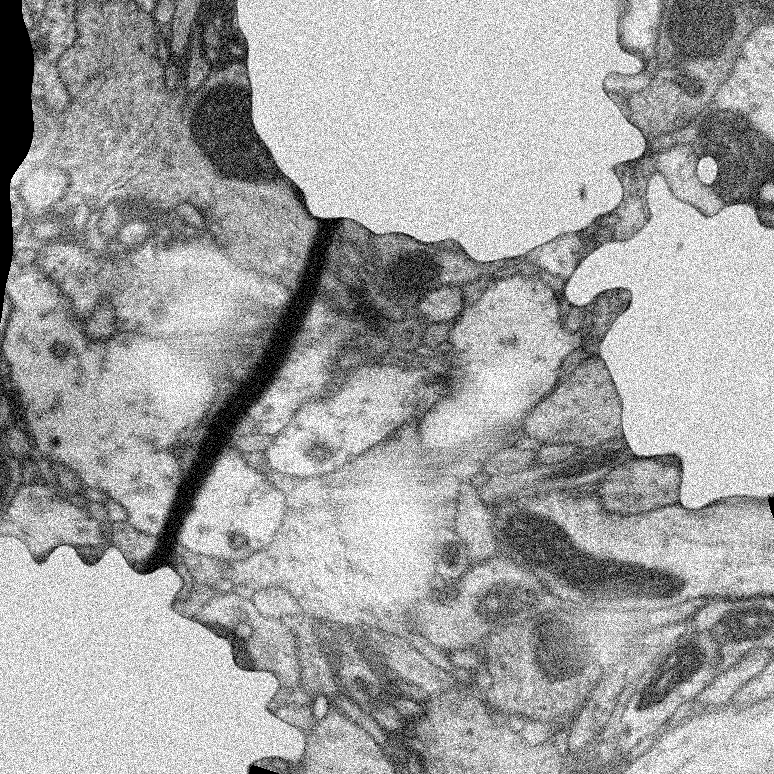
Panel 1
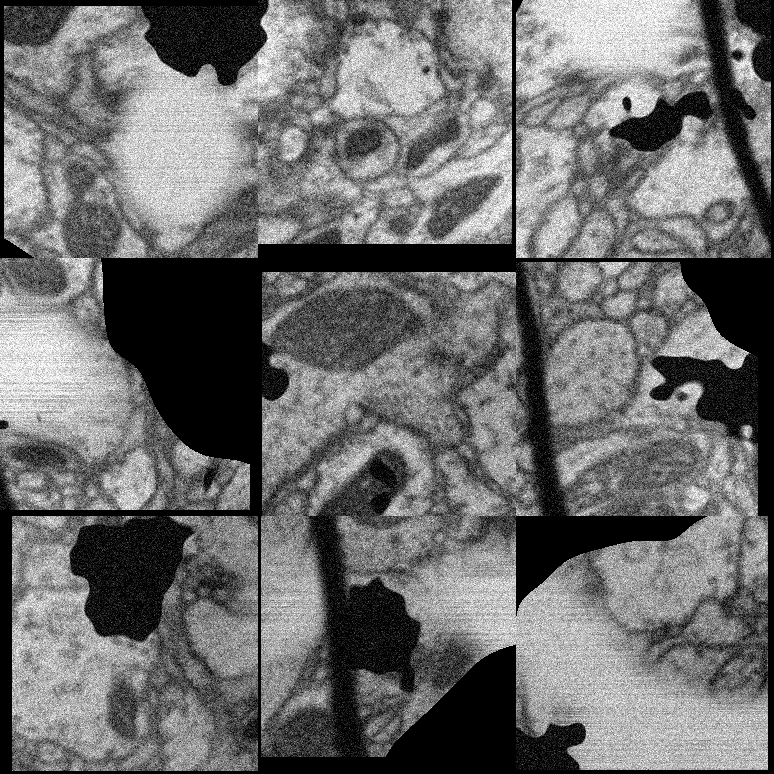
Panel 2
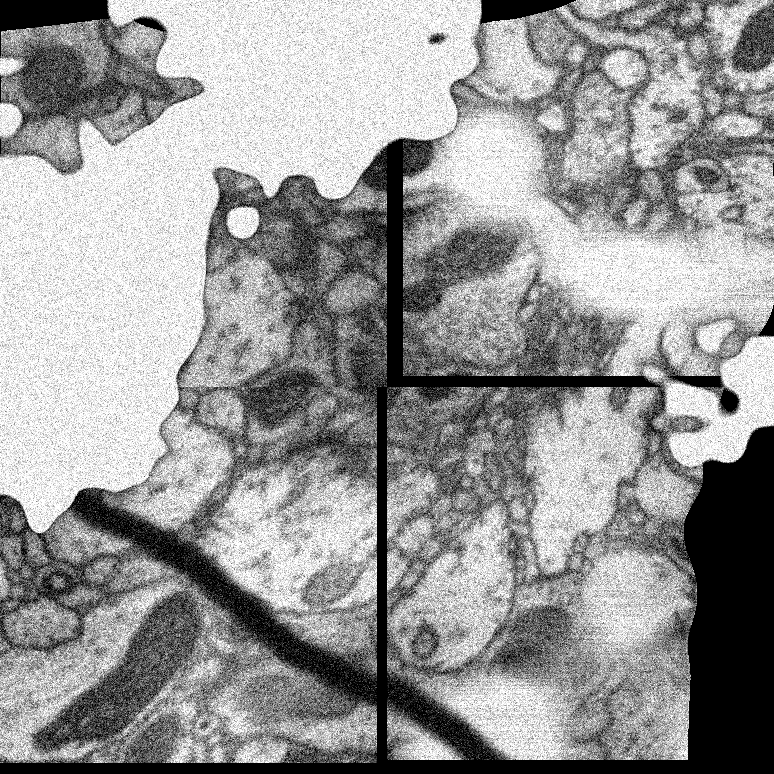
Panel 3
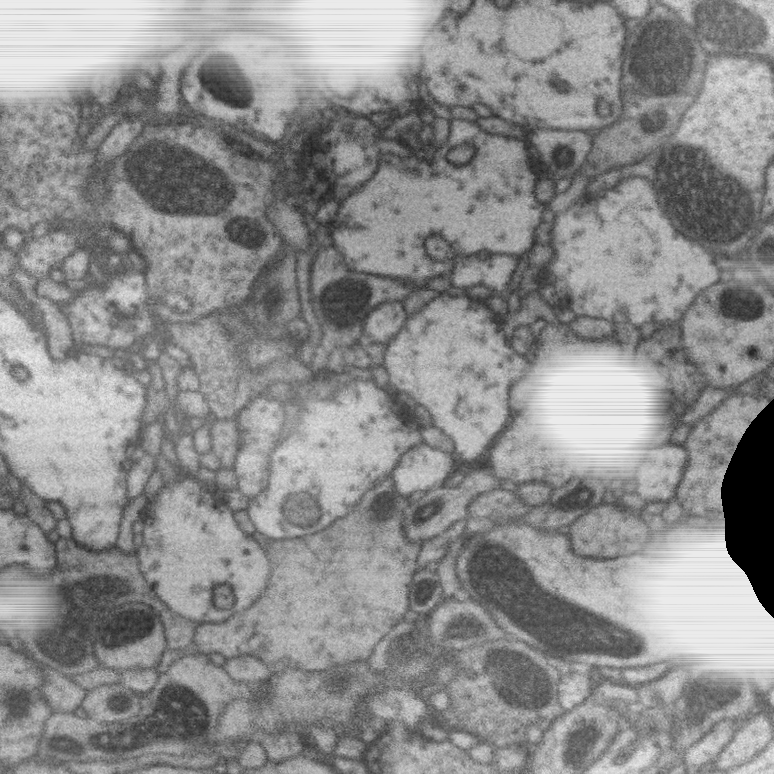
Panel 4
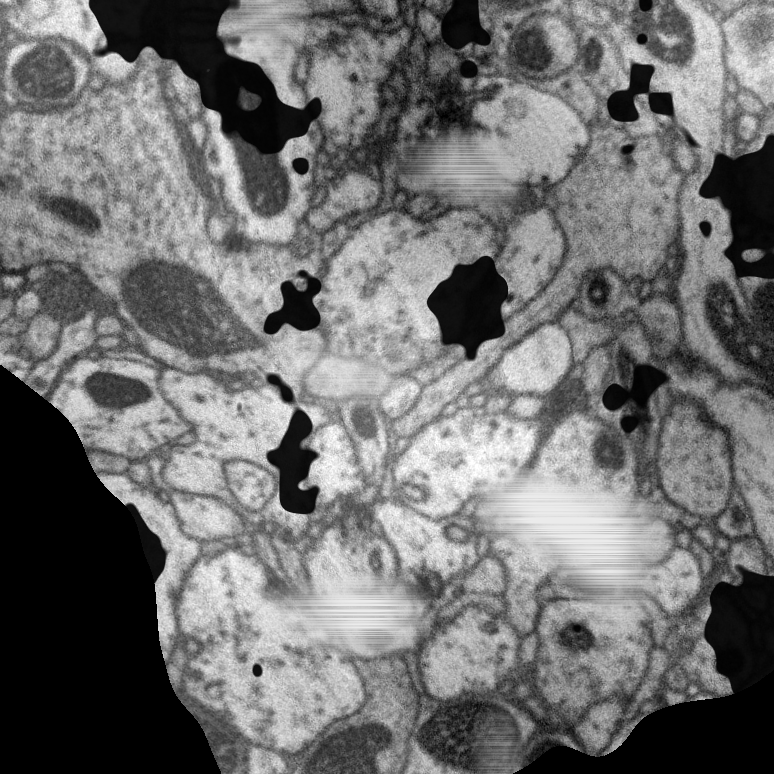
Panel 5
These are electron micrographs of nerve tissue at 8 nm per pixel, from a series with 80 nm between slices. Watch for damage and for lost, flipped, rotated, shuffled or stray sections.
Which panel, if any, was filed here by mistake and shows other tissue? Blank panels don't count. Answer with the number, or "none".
none

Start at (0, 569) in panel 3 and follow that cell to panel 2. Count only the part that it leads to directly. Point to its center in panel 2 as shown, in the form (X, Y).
(132, 482)

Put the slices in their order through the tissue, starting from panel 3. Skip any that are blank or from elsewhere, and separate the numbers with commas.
3, 4, 1, 5, 2

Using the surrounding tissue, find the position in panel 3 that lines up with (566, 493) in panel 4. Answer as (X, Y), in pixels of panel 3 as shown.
(79, 575)

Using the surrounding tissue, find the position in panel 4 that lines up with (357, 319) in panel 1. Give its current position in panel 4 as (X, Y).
(307, 348)

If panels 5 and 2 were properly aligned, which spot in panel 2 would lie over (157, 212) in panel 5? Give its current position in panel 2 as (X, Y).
(294, 403)

